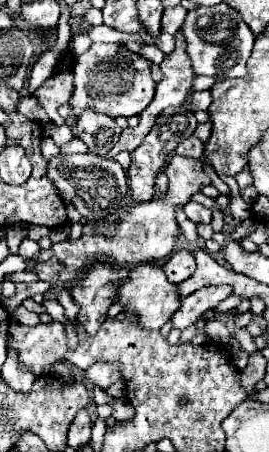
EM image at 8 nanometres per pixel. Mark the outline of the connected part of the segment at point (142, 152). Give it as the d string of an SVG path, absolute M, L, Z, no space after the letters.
M179 113L179 115L159 115L151 133L143 139L143 143L131 153L131 165L127 169L127 179L129 179L129 195L137 203L147 203L155 195L155 177L159 171L167 165L171 153L175 153L175 147L183 141L185 135L193 135L197 127L197 119L193 113Z

